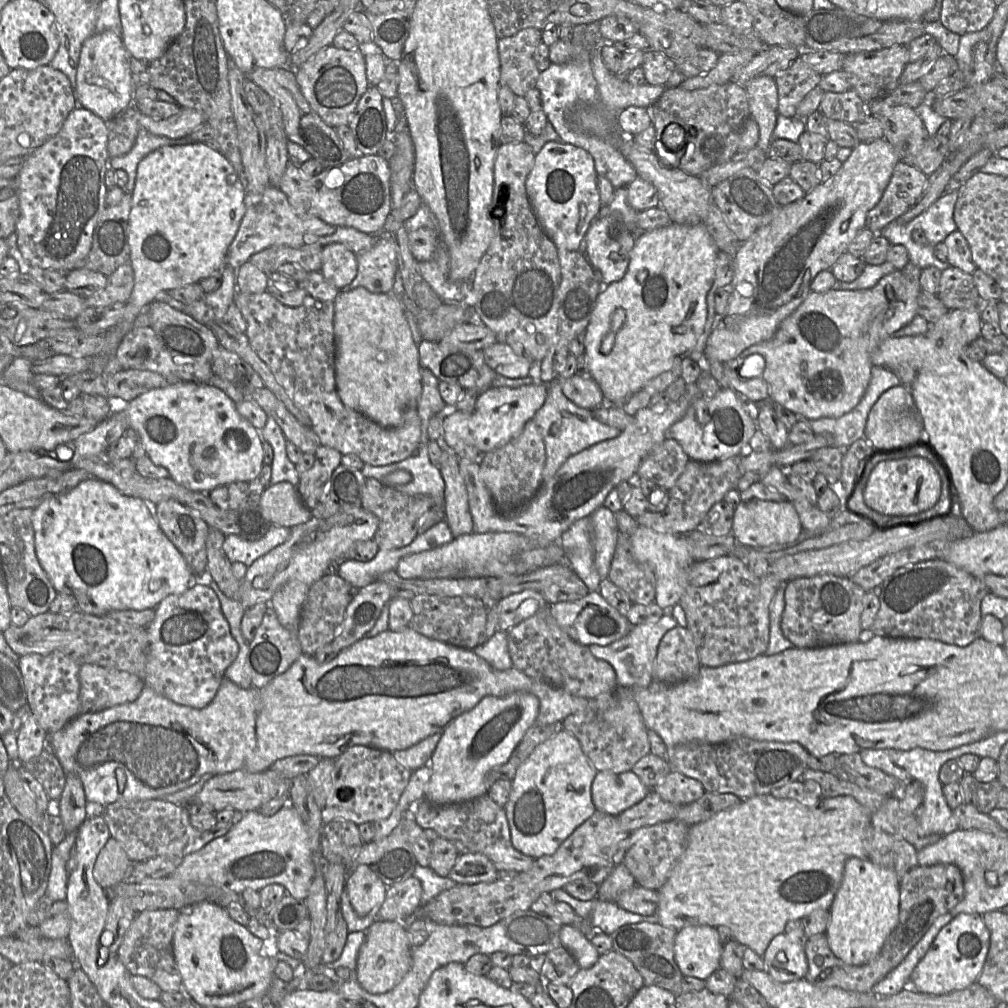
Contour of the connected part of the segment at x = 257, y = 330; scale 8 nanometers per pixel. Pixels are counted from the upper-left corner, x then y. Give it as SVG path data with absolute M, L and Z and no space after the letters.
M237 292L234 303L240 309L247 323L245 334L256 354L269 367L277 382L287 395L303 410L311 420L311 429L319 437L321 445L334 448L342 455L354 454L364 464L385 466L400 462L414 454L421 435L421 424L416 407L409 408L403 416L403 425L384 428L363 414L346 407L337 394L335 384L335 337L334 302L309 298L298 307L288 307L277 301L270 293Z

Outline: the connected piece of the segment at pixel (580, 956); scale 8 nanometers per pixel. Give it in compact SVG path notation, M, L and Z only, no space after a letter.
M562 925L560 929L561 946L575 958L580 969L591 968L600 954L591 943L590 937L584 935L577 926Z

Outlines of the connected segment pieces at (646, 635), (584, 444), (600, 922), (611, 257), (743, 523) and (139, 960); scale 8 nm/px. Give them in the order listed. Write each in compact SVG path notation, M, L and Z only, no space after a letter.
M664 609L664 611L665 613L657 622L632 626L626 636L609 645L591 644L588 646L594 657L608 662L613 667L617 686L636 689L645 688L652 683L652 668L659 643L666 632L678 625L671 611L669 609Z
M559 379L546 385L545 402L532 418L540 429L545 444L546 461L543 469L543 482L549 480L570 456L602 441L616 438L621 433L619 429L598 421L591 411L569 400L563 393Z
M564 888L556 889L550 894L556 901L563 901L570 905L581 918L589 918L596 932L612 934L618 928L626 924L638 922L656 923L656 915L643 916L629 912L615 902L601 901L597 898L583 901L571 896Z
M609 214L593 220L585 235L585 255L597 271L602 285L620 281L625 276L635 242L636 237L627 229L621 214Z
M759 499L741 501L735 508L732 534L736 541L750 547L764 547L797 540L803 532L799 515L789 501L773 502Z
M177 909L144 910L136 913L118 949L118 957L131 975L150 979L164 992L177 992L182 984L172 947L178 916Z

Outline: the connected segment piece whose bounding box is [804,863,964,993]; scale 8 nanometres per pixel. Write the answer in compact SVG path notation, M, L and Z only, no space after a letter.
M954 864L916 866L900 880L900 905L898 923L884 943L879 955L871 962L852 966L837 958L829 947L825 933L816 934L805 940L808 971L805 980L822 987L837 987L860 993L870 992L890 971L897 967L910 950L919 942L941 915L950 912L964 896L961 870Z

